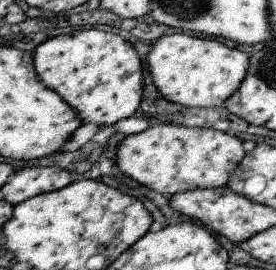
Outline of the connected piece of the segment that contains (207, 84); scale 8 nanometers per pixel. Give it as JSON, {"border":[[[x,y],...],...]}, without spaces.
{"border":[[[179,31],[168,36],[161,36],[151,45],[147,54],[147,65],[152,82],[165,100],[184,106],[198,108],[223,107],[224,101],[238,91],[244,77],[248,75],[249,59],[239,49],[227,47],[221,41],[191,37],[187,32]]]}

